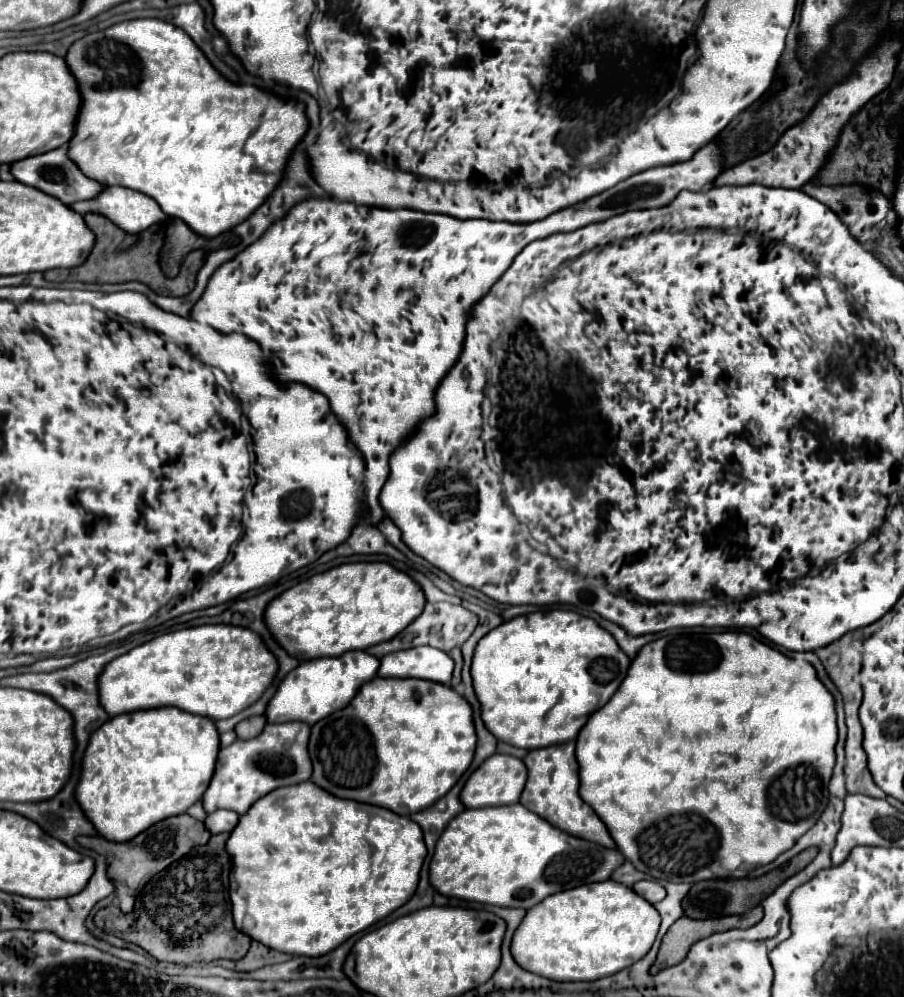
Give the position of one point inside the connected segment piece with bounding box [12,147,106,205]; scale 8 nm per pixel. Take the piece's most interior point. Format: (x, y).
(53, 172)

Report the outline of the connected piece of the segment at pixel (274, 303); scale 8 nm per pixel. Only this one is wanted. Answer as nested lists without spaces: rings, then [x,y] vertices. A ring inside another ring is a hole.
[[[708,143],[688,161],[646,169],[574,207],[566,207],[538,223],[522,225],[486,219],[462,221],[440,213],[366,207],[334,199],[306,199],[292,207],[282,221],[274,223],[262,239],[216,269],[190,317],[222,333],[244,333],[252,337],[282,361],[274,371],[276,379],[282,383],[304,383],[328,397],[332,411],[350,433],[350,441],[366,459],[364,485],[368,493],[368,513],[372,523],[378,523],[384,515],[378,495],[388,477],[386,465],[390,453],[424,417],[434,413],[434,389],[462,351],[466,313],[490,291],[514,257],[528,243],[552,233],[576,231],[632,209],[668,205],[682,189],[704,191],[720,171],[722,159],[718,149],[714,143]]]

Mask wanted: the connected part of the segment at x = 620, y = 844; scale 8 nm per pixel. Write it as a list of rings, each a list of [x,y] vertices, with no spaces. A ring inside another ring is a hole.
[[[674,631],[644,645],[630,665],[626,679],[606,707],[590,715],[576,739],[576,759],[580,765],[580,795],[608,827],[616,847],[632,865],[654,879],[702,881],[746,877],[746,865],[766,865],[788,851],[820,819],[828,803],[828,785],[834,769],[834,747],[838,741],[834,697],[822,685],[816,669],[806,661],[796,661],[748,633],[702,633]]]

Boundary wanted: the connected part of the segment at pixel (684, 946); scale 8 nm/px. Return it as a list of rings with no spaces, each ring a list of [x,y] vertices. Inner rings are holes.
[[[762,905],[754,907],[748,913],[742,915],[730,915],[730,917],[722,917],[722,919],[706,919],[706,921],[696,921],[690,917],[680,917],[664,935],[656,963],[652,965],[652,973],[658,973],[660,969],[672,967],[676,963],[680,963],[686,953],[690,951],[690,947],[704,939],[710,937],[712,933],[720,933],[720,931],[728,931],[728,929],[746,929],[756,925],[764,915]]]

